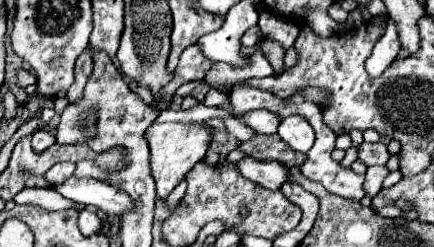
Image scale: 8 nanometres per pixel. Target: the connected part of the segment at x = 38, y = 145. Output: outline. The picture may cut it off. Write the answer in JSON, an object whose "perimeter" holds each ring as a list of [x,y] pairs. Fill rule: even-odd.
{"perimeter":[[[35,131],[33,133],[33,149],[39,153],[39,151],[45,151],[47,147],[51,147],[55,143],[55,135],[51,135],[49,131]]]}

